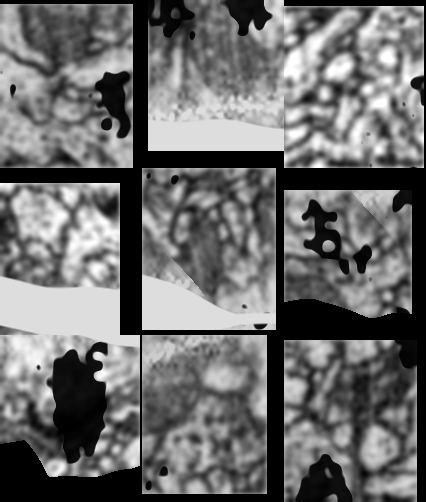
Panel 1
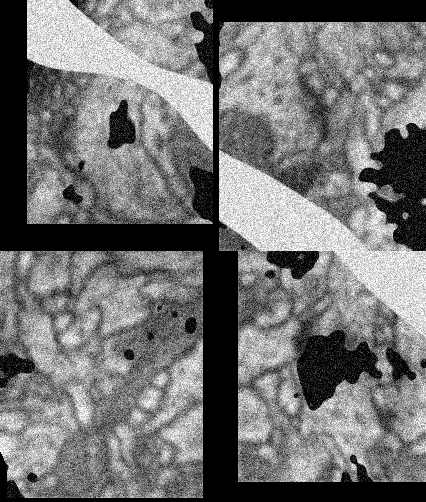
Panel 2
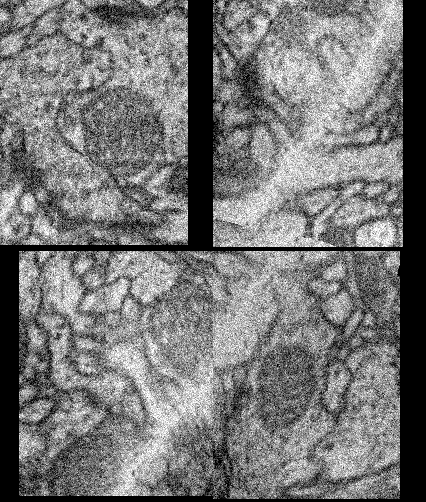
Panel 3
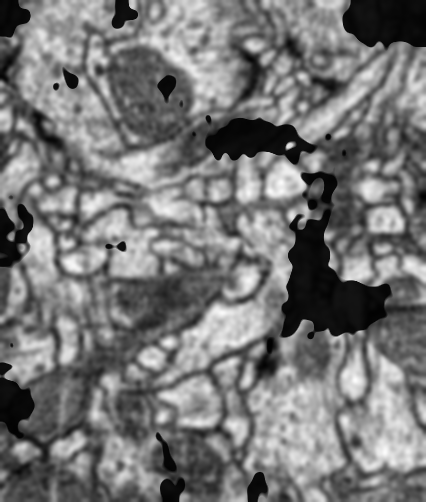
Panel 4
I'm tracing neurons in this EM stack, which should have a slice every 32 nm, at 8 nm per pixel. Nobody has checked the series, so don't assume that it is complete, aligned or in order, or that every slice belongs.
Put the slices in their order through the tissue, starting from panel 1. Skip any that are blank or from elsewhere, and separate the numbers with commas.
1, 2, 4, 3

